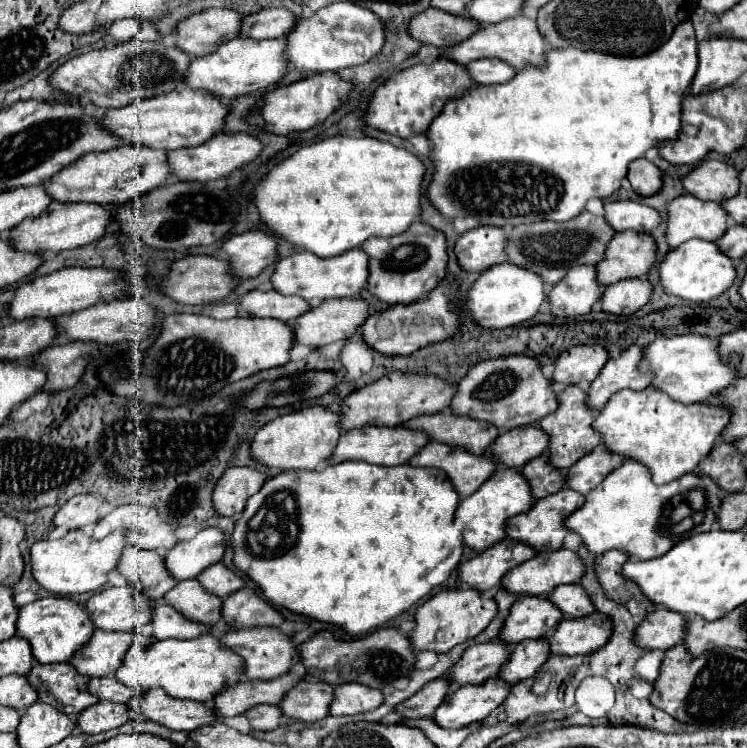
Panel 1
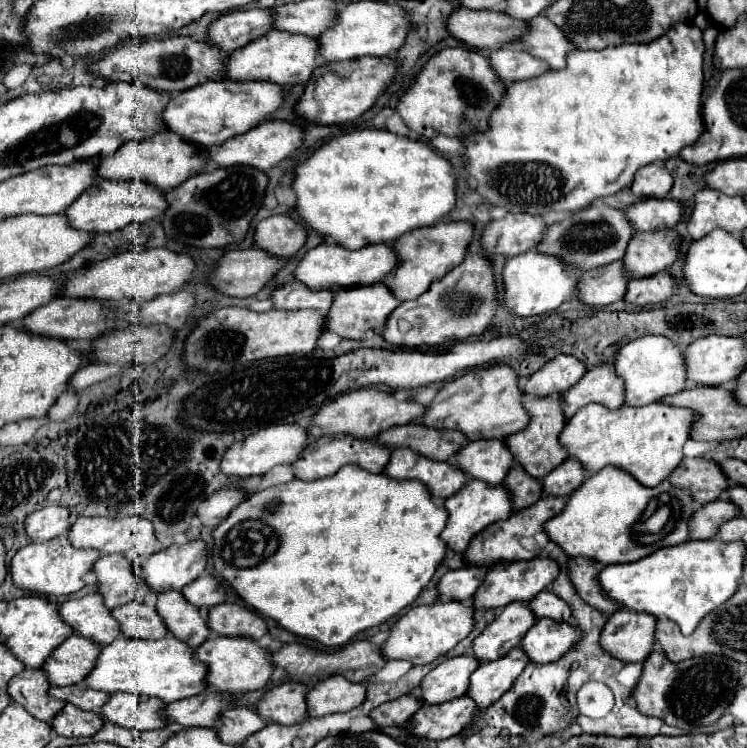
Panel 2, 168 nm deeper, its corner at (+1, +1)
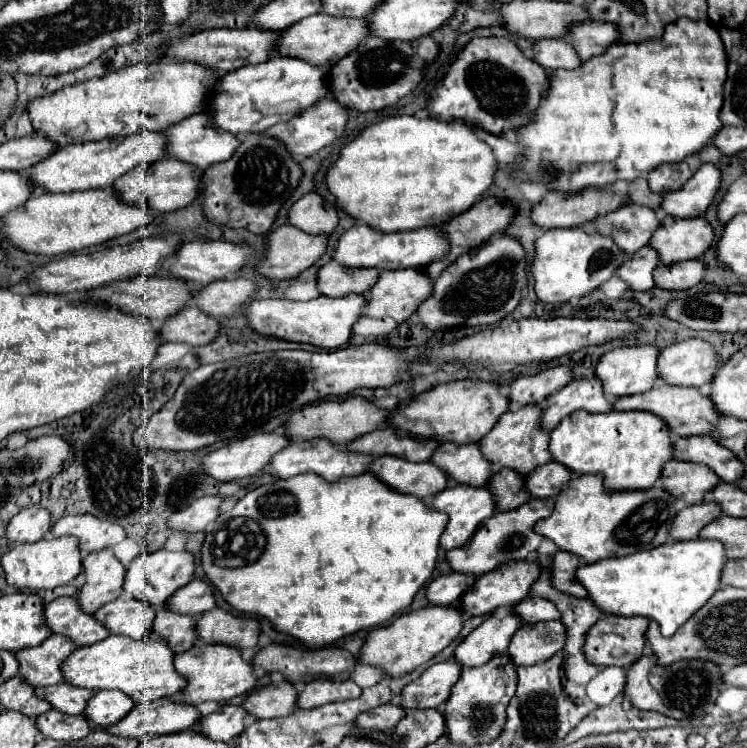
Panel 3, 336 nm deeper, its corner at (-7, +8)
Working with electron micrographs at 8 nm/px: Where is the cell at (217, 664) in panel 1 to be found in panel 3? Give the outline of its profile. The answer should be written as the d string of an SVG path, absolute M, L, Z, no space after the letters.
M111 634L109 638L83 646L63 662L63 676L69 684L87 690L111 690L117 688L131 696L135 702L153 702L163 696L175 696L187 686L187 678L175 672L175 652L171 652L167 640L155 636L155 640L131 640L127 636Z

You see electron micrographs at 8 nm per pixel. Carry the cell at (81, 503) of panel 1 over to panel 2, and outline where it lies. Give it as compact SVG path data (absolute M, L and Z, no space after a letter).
M49 505L39 511L33 511L25 519L25 535L29 539L49 541L61 535L67 535L69 529L69 511L59 505Z

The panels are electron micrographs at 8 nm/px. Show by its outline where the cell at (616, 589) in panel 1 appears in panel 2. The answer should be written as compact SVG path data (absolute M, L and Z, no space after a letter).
M575 557L569 559L567 563L569 569L569 579L577 591L577 595L589 603L591 607L599 611L617 611L617 603L611 603L609 597L603 595L599 583L597 583L597 567L595 561L585 559L585 557Z

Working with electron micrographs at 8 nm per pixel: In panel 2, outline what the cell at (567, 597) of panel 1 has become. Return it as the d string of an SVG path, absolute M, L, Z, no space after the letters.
M549 589L541 591L535 599L531 599L527 603L527 607L531 609L531 613L535 615L535 619L543 619L549 617L553 621L559 623L571 623L571 609L567 607L567 603L563 603L563 599L559 599L555 593L551 593Z

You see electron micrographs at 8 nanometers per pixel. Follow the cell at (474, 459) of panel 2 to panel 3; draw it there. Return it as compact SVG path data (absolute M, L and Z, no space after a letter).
M445 442L437 448L431 462L461 484L487 486L493 476L493 464L483 456L477 444Z

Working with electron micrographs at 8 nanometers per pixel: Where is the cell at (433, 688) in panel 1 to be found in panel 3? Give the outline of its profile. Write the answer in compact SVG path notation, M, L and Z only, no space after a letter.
M381 704L377 708L371 708L355 720L357 726L369 728L369 730L393 730L397 722L405 716L405 708L397 704Z

